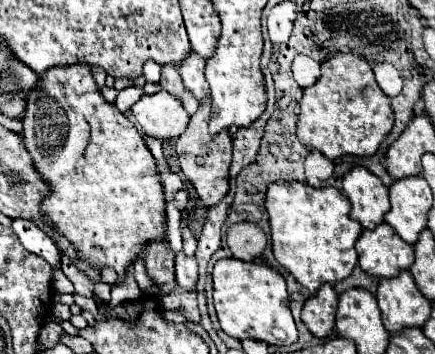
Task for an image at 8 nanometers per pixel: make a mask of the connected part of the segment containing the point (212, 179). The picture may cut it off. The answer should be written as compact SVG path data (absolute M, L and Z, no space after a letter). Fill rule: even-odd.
M205 97L201 101L201 107L197 109L197 113L191 117L185 133L179 135L177 145L175 145L181 171L193 183L199 199L207 207L219 203L229 191L229 167L231 167L231 149L233 149L233 139L231 139L229 131L209 135L209 131L207 131L209 111L211 111L211 97Z

